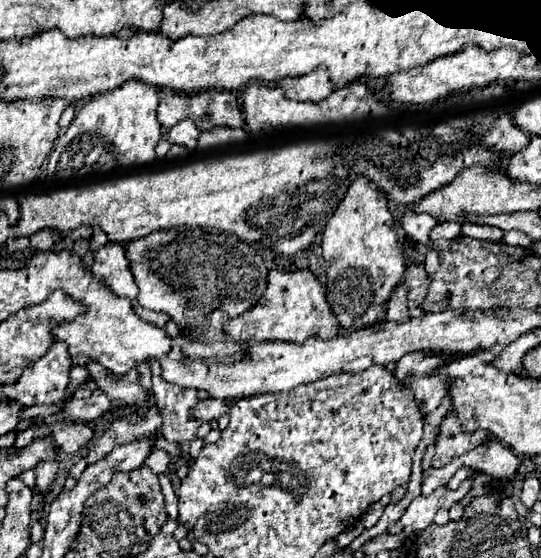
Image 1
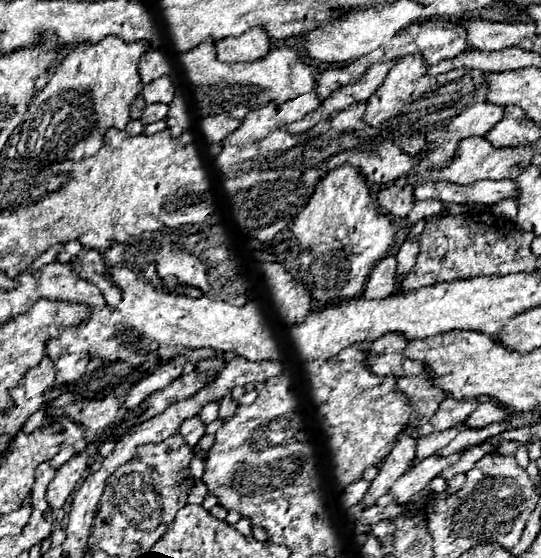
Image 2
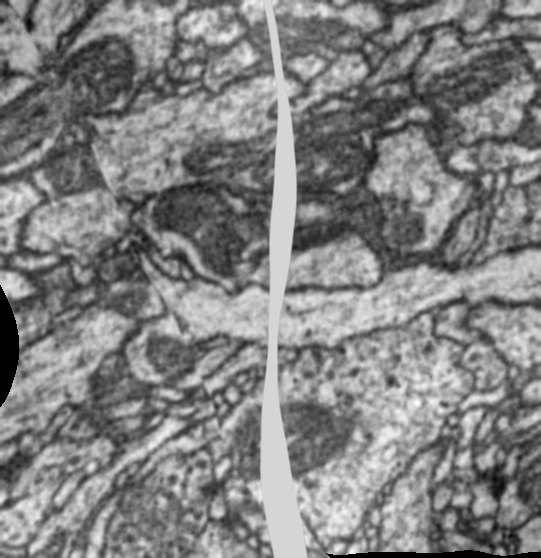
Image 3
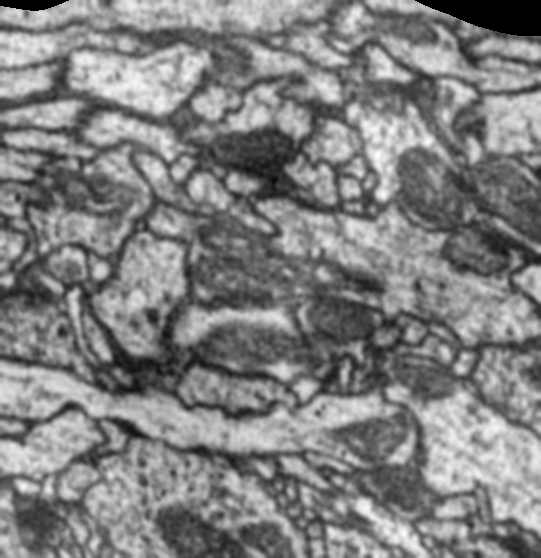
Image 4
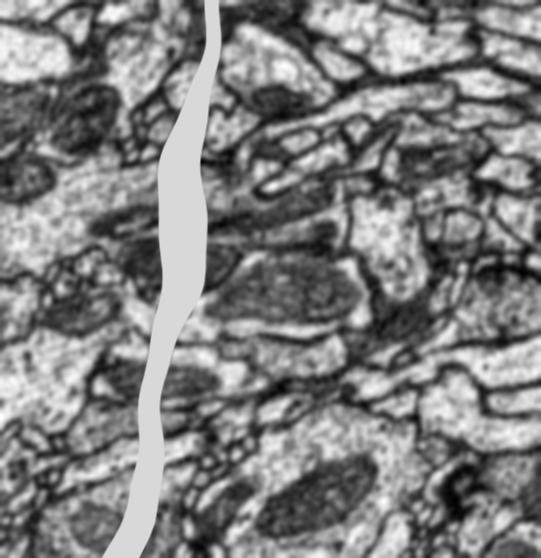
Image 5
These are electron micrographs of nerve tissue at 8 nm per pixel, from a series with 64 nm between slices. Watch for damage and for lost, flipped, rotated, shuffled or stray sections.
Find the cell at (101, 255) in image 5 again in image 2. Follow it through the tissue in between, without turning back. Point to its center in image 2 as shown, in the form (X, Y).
(90, 265)

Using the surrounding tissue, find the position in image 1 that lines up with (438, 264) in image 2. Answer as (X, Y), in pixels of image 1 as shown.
(453, 290)

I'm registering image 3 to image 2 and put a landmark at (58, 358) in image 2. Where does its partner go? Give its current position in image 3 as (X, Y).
(128, 346)

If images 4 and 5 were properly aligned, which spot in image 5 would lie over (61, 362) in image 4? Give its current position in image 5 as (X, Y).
(467, 330)

